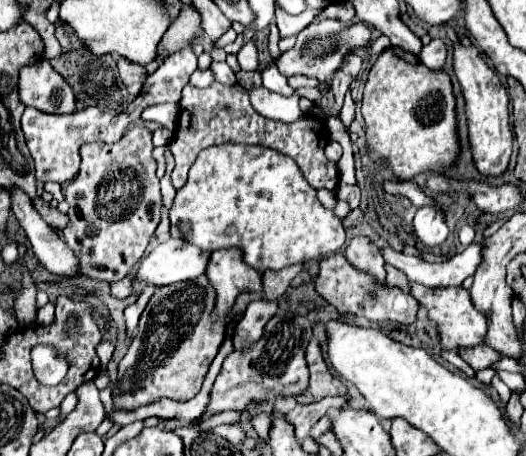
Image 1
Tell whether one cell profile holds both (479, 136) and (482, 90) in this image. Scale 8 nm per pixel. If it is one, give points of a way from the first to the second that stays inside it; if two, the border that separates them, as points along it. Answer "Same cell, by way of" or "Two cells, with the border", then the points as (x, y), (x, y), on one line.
Same cell, by way of (480, 126), (485, 102)

